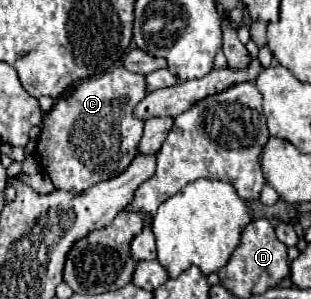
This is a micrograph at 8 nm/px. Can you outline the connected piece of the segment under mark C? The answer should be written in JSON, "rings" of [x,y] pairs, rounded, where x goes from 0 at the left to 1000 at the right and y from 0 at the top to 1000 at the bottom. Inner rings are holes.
{"rings":[[[376,224],[357,244],[267,264],[222,318],[177,338],[138,405],[138,445],[119,478],[132,559],[164,592],[177,632],[260,645],[305,612],[389,585],[421,552],[466,411],[428,385],[428,358],[466,318],[466,251]]]}

